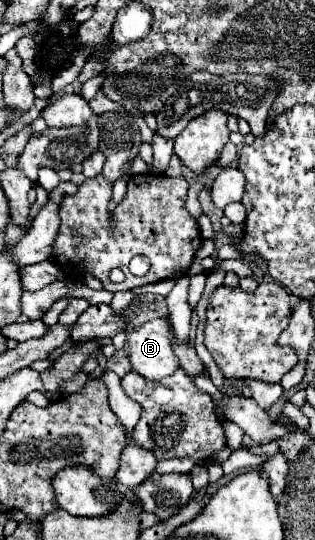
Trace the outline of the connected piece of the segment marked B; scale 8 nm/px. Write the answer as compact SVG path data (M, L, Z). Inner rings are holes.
M156 318L142 324L128 336L128 358L132 370L148 380L160 380L180 368L174 356L174 326L170 318Z

